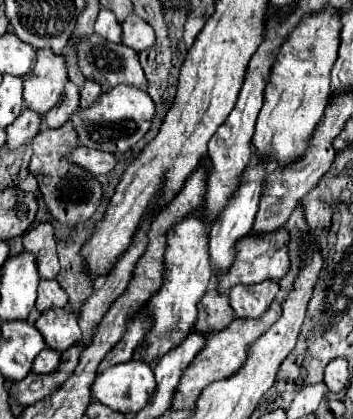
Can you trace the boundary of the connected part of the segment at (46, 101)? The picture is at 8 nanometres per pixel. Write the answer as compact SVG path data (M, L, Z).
M50 49L36 51L36 65L24 77L24 101L28 109L44 115L52 109L62 95L68 81L64 57L50 53Z

